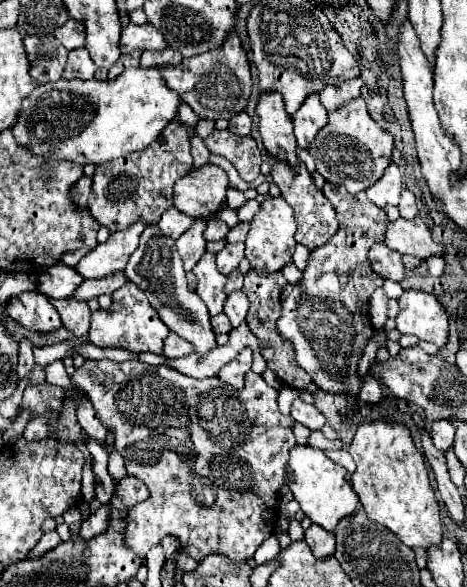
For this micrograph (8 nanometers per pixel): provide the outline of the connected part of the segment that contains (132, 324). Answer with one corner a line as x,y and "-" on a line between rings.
126,283
122,289
112,293
112,305
110,309
100,309
98,319
90,319
90,343
96,347
120,347
130,353
142,353
150,351
156,355
162,355
164,339
168,337
170,329
162,323
156,309
146,301
146,295
140,291
138,285

